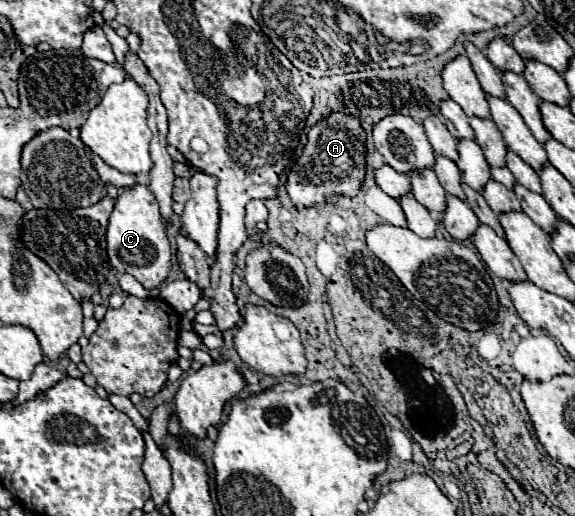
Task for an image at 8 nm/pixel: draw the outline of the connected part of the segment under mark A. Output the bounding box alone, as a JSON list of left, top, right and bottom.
[284,111,366,205]

